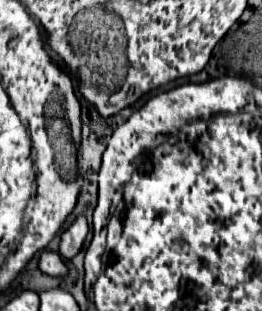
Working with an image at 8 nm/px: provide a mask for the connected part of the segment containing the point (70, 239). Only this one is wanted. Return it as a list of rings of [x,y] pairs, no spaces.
[[[78,215],[60,237],[60,255],[66,257],[66,259],[72,259],[80,251],[86,235],[88,235],[86,217]]]

